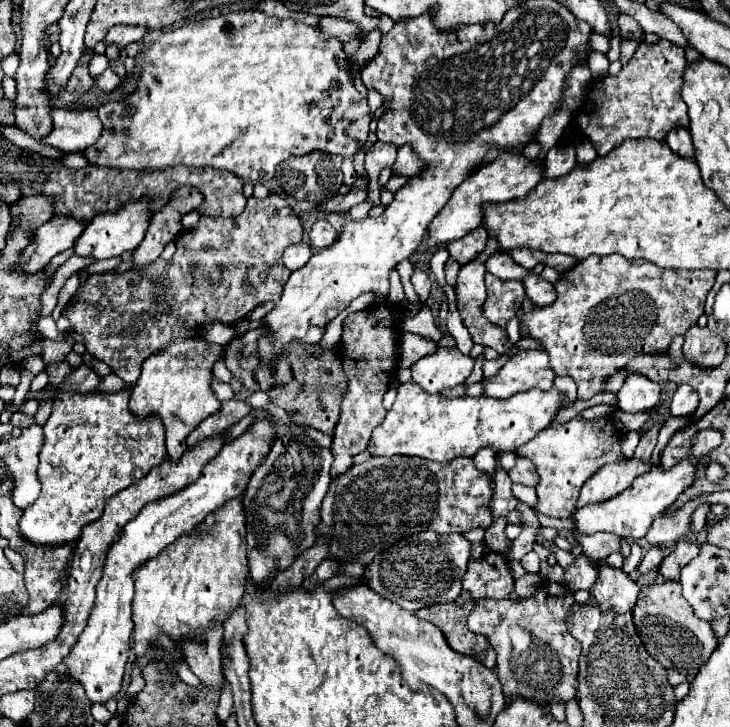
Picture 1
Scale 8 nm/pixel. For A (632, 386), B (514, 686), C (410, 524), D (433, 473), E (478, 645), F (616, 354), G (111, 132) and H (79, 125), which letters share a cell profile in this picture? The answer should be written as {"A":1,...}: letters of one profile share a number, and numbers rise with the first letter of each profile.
{"A":1,"B":2,"C":3,"D":3,"E":4,"F":5,"G":6,"H":7}

